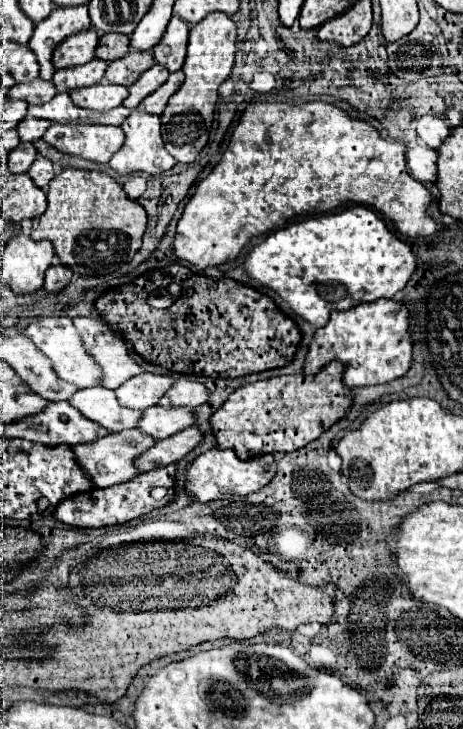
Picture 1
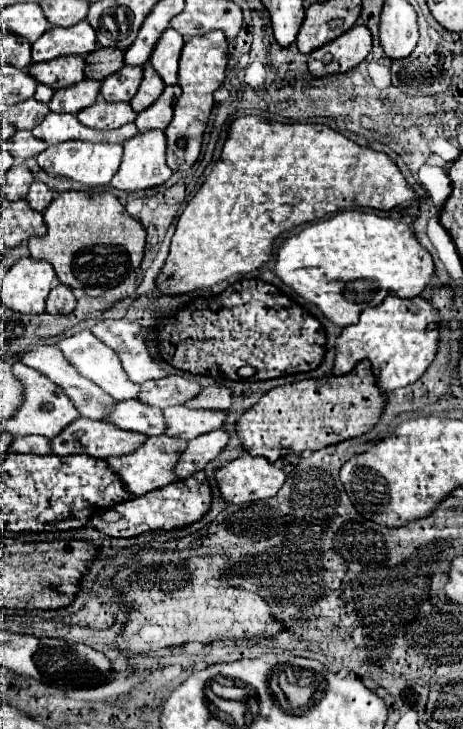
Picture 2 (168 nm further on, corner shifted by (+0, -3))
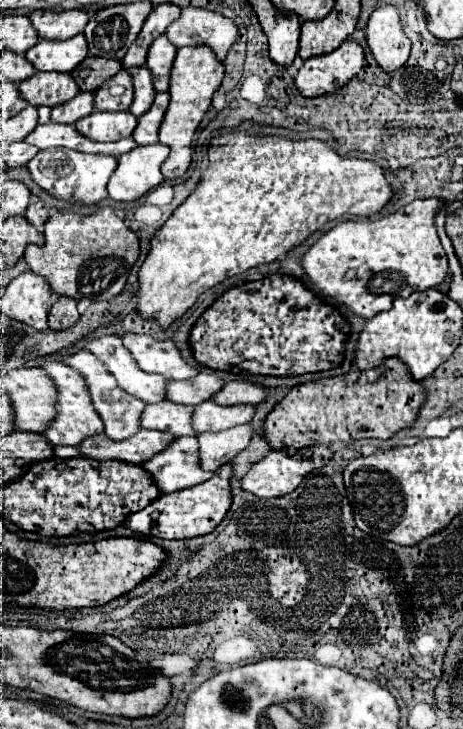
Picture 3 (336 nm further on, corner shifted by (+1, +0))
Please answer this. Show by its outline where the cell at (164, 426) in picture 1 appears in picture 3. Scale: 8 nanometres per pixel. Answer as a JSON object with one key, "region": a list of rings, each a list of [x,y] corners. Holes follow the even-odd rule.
{"region":[[[209,400],[209,402],[203,402],[195,408],[193,428],[197,432],[223,432],[233,426],[251,422],[253,414],[255,414],[253,404],[221,406],[221,404]]]}

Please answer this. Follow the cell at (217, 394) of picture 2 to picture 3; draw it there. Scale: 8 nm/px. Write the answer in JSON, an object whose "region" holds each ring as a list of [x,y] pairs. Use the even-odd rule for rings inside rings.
{"region":[[[227,382],[219,396],[213,396],[217,404],[233,406],[233,404],[261,404],[267,400],[265,388],[255,382]]]}

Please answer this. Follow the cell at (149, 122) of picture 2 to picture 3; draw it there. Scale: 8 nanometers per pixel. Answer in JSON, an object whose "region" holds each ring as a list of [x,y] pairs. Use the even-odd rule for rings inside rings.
{"region":[[[159,92],[153,100],[153,106],[149,108],[149,112],[145,112],[139,118],[139,124],[133,132],[133,140],[139,146],[147,146],[147,144],[155,144],[157,142],[157,132],[161,126],[161,120],[165,116],[165,108],[169,104],[169,94],[167,92]]]}

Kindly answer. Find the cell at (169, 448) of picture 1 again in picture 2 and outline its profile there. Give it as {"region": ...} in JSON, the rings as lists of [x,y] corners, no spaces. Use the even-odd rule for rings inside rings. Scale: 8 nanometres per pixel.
{"region":[[[224,429],[210,431],[206,435],[198,435],[198,439],[190,439],[188,447],[182,451],[178,463],[174,465],[174,475],[178,479],[184,479],[186,475],[192,475],[194,471],[202,471],[202,467],[216,459],[218,453],[226,447],[228,433]]]}

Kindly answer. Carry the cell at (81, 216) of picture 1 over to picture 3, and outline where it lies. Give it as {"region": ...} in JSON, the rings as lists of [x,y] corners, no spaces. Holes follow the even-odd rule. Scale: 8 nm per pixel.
{"region":[[[99,208],[95,214],[81,216],[75,212],[57,212],[57,216],[49,218],[45,224],[45,246],[29,246],[25,250],[25,260],[31,272],[43,276],[57,296],[69,296],[73,300],[89,298],[89,300],[109,300],[117,296],[129,276],[129,270],[139,258],[139,238],[135,232],[127,228],[127,224],[115,216],[111,208]]]}

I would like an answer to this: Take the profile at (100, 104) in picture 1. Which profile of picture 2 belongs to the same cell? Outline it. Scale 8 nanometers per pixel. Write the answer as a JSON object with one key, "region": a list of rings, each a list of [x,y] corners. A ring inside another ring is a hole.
{"region":[[[98,99],[94,105],[82,109],[78,113],[80,123],[86,123],[94,129],[114,129],[122,127],[122,123],[134,121],[136,113],[132,111],[130,103],[110,103],[106,99]]]}

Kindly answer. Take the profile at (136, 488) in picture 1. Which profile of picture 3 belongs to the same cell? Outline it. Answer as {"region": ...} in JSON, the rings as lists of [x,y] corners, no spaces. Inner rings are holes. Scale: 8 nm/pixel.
{"region":[[[225,464],[213,474],[211,480],[203,484],[197,484],[181,492],[163,494],[145,510],[129,516],[125,520],[125,526],[143,536],[157,536],[157,538],[193,538],[193,536],[209,534],[221,524],[221,520],[231,508],[231,502],[233,502],[231,474],[233,474],[233,466]],[[225,470],[229,470],[229,474],[225,474]]]}

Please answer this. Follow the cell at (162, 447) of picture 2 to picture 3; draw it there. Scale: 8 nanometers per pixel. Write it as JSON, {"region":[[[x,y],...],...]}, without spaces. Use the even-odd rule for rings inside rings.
{"region":[[[181,436],[165,452],[141,464],[163,494],[193,488],[213,476],[199,466],[199,442],[195,436]]]}

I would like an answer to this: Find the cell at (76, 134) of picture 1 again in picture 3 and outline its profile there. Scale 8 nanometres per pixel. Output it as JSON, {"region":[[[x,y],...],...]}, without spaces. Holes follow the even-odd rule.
{"region":[[[49,148],[39,150],[37,156],[27,164],[27,170],[33,182],[45,190],[49,196],[83,206],[95,206],[107,198],[107,180],[117,168],[117,158],[101,156],[101,154],[83,154],[77,150],[65,148]]]}

